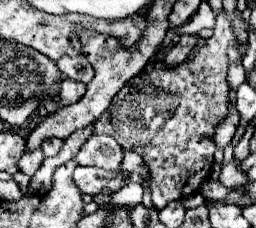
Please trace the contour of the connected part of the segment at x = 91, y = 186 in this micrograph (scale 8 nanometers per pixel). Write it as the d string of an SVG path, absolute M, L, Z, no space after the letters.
M78 166L74 170L74 182L80 188L80 192L88 192L88 194L98 194L102 192L102 188L110 188L112 192L120 190L122 180L124 180L126 172L106 172L100 168L86 168L86 166Z

